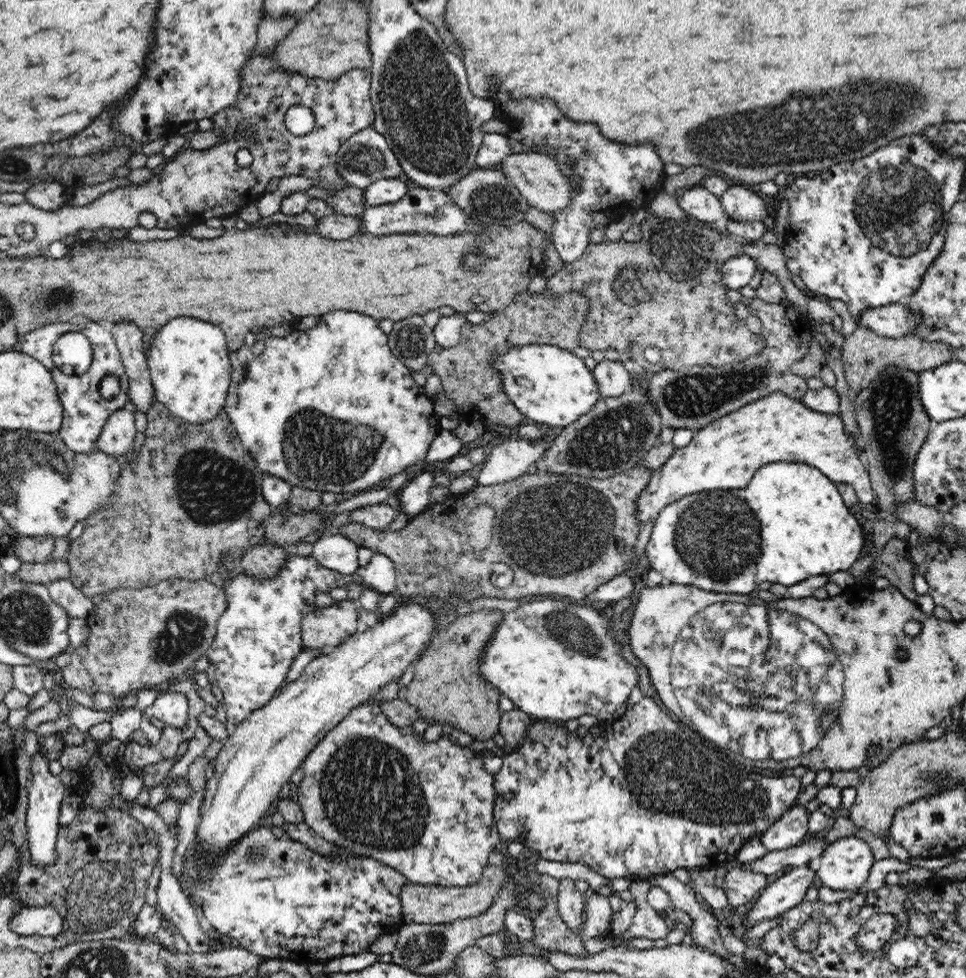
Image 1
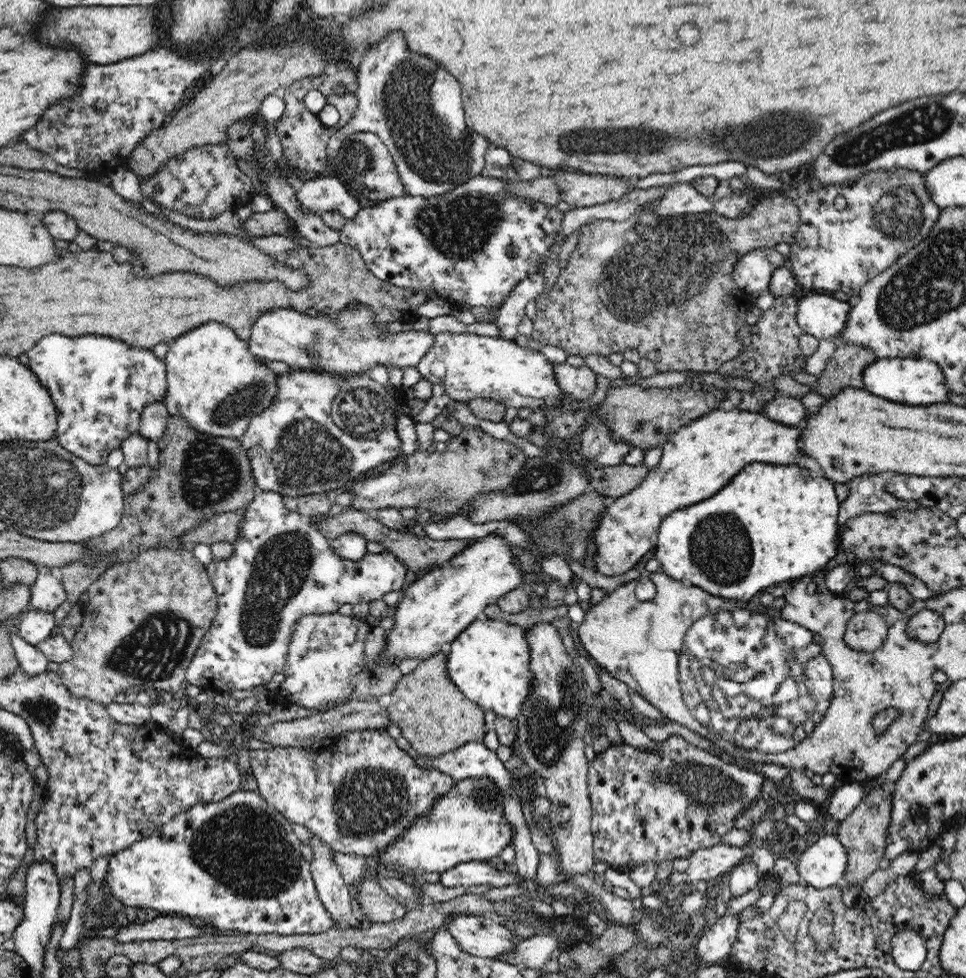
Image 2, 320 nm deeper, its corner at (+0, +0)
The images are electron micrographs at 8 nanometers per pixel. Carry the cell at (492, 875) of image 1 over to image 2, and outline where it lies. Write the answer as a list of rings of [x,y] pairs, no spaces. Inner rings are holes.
[[[365,876],[360,882],[354,896],[363,912],[362,916],[372,925],[374,923],[386,925],[394,919],[400,919],[408,911],[404,910],[402,905],[390,897],[379,883],[369,876]]]

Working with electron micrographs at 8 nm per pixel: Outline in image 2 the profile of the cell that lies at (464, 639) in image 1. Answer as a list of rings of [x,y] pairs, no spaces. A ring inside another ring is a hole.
[[[437,653],[430,660],[422,660],[410,674],[403,675],[389,693],[392,697],[386,709],[390,723],[400,729],[410,747],[418,755],[437,757],[452,752],[468,742],[482,742],[486,730],[484,709],[479,708],[451,682],[446,671],[447,656]]]

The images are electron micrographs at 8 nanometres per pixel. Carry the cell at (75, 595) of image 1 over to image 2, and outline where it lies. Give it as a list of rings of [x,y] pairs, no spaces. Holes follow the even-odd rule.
[[[45,570],[38,572],[37,579],[30,585],[29,607],[44,613],[56,613],[66,599],[61,581]]]

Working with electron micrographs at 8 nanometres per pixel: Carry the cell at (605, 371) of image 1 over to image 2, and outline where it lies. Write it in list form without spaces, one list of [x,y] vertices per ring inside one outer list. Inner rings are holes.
[[[568,362],[552,363],[554,377],[558,383],[558,389],[562,393],[570,394],[574,399],[586,401],[596,388],[596,373],[587,367],[575,367]]]

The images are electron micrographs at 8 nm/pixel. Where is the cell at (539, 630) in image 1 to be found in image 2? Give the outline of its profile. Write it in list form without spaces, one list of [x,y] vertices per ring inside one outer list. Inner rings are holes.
[[[478,618],[450,643],[446,671],[466,699],[472,700],[484,711],[492,710],[496,715],[514,719],[529,696],[531,684],[524,631],[518,625],[499,619]]]

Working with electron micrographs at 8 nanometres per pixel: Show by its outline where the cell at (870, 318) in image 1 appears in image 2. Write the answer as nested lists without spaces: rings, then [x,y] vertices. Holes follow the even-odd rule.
[[[809,294],[798,301],[797,324],[806,335],[832,339],[845,328],[850,306],[832,295]]]

